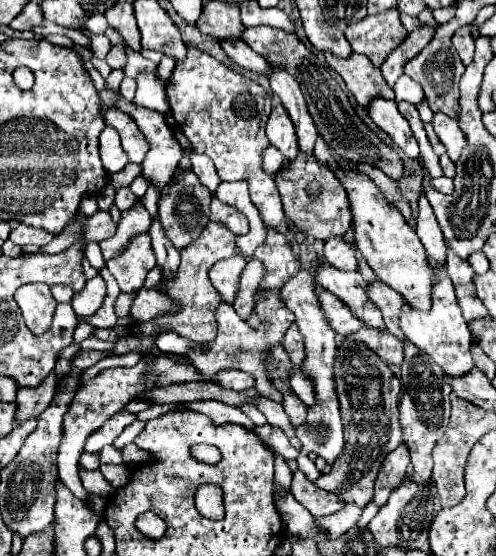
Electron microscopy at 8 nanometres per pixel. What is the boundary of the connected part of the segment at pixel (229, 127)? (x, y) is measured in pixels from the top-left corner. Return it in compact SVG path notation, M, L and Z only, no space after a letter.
M190 47L188 57L176 63L166 83L166 97L172 117L188 137L192 149L212 159L222 181L246 181L250 199L264 225L282 233L294 247L296 235L290 231L288 219L284 217L274 177L266 175L262 169L262 151L270 145L264 133L264 121L268 121L268 113L272 111L270 95L258 83L216 61L212 55Z

